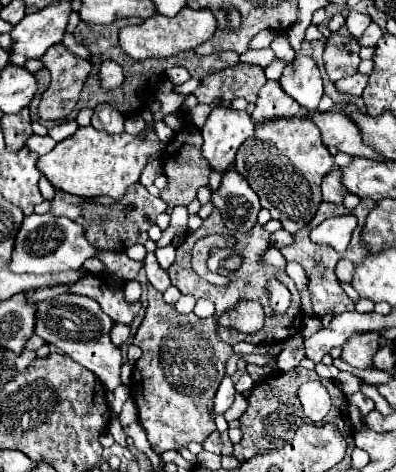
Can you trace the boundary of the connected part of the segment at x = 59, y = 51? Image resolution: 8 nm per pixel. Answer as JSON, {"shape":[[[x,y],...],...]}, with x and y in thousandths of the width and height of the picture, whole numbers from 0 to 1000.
{"shape":[[[157,93],[126,97],[126,106],[106,119],[106,131],[131,153],[131,174],[106,203],[96,242],[106,254],[157,254],[192,225],[232,136],[192,123]]]}

